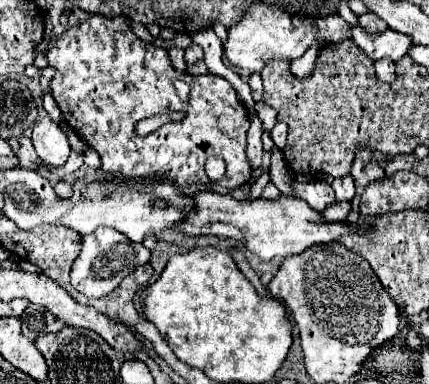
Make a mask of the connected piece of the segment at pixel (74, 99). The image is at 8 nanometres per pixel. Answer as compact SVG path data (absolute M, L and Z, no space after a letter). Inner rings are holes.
M90 16L86 22L68 28L56 40L56 44L46 52L48 64L56 68L56 74L50 86L52 86L52 94L56 98L56 104L62 112L64 122L70 128L74 128L90 148L98 152L100 162L102 162L100 170L104 172L118 172L124 178L140 178L140 176L154 178L154 176L164 174L174 184L178 184L180 190L184 190L186 194L194 194L200 190L208 190L212 184L204 172L206 158L222 156L226 162L226 176L218 184L228 190L244 186L250 180L250 172L252 172L250 162L244 152L250 118L234 86L226 78L216 76L212 72L204 76L194 76L190 80L186 76L184 80L190 84L190 94L188 94L188 102L180 100L172 86L172 80L182 78L182 74L178 74L172 68L170 58L164 48L156 48L150 42L140 40L130 30L128 22L130 18ZM176 110L184 112L182 120L168 122L144 138L136 134L136 122L140 122L142 118L156 116L156 114L172 114Z

